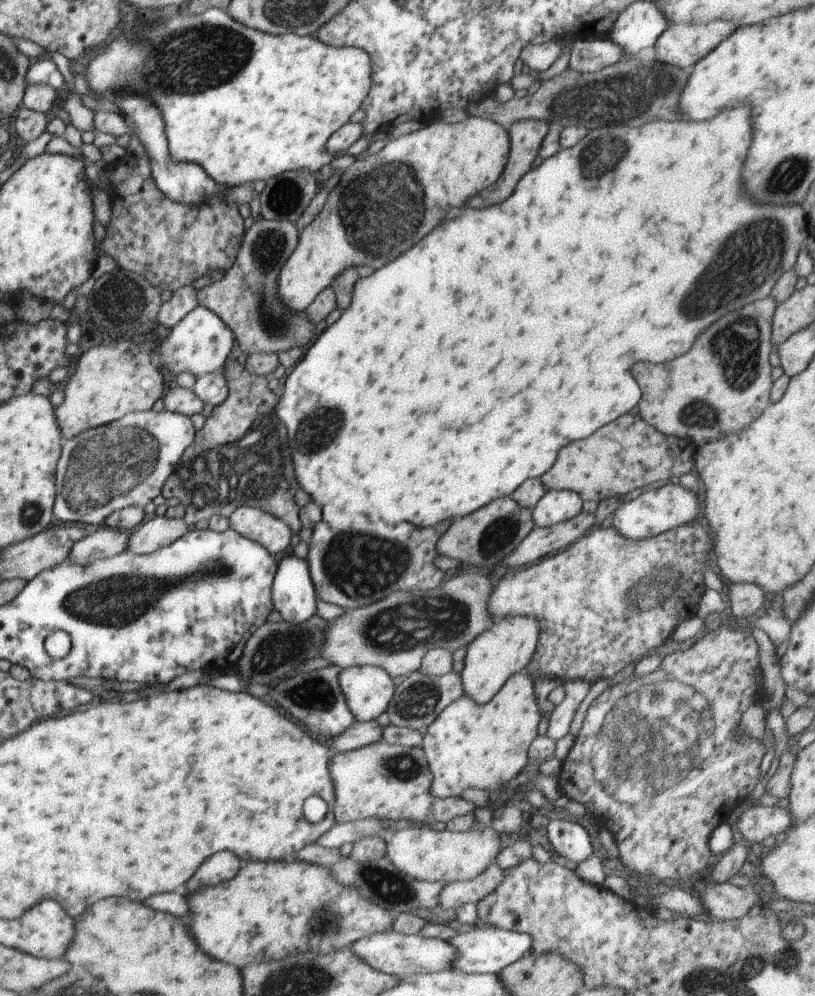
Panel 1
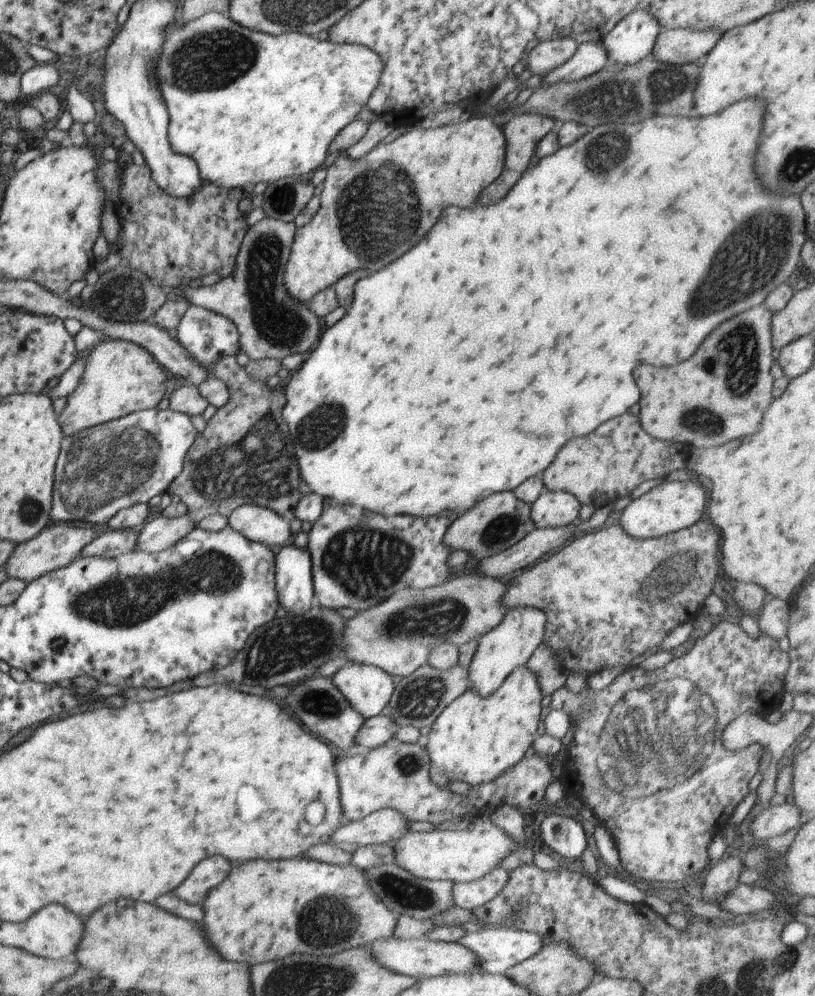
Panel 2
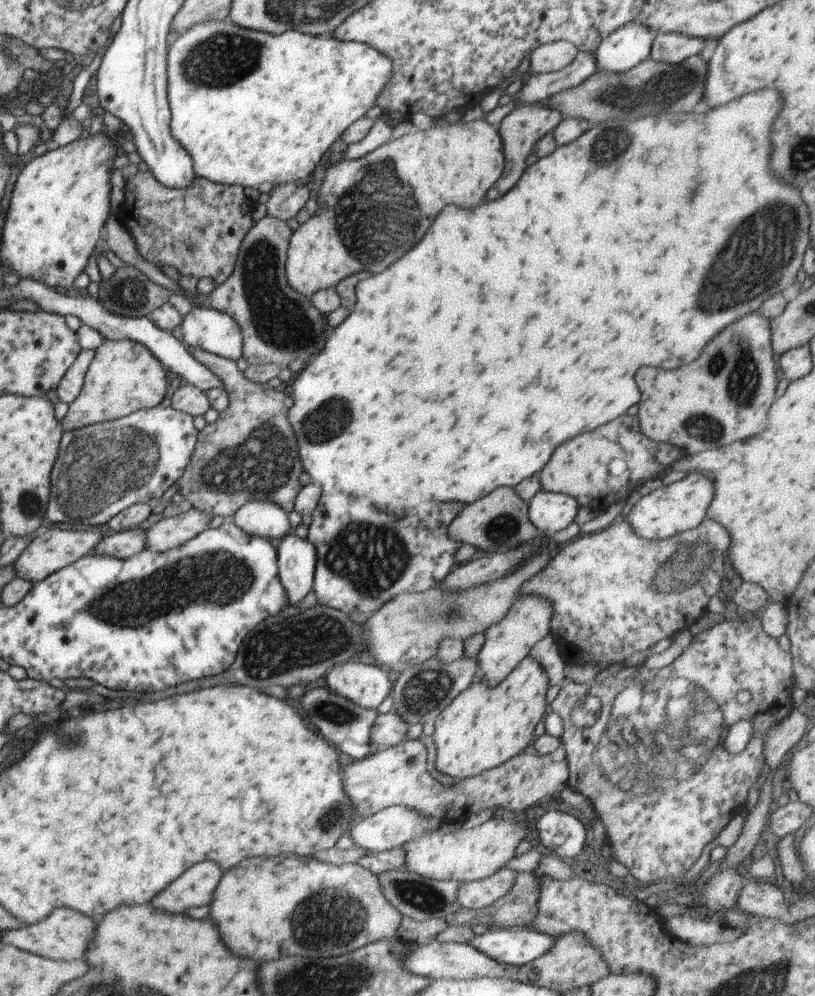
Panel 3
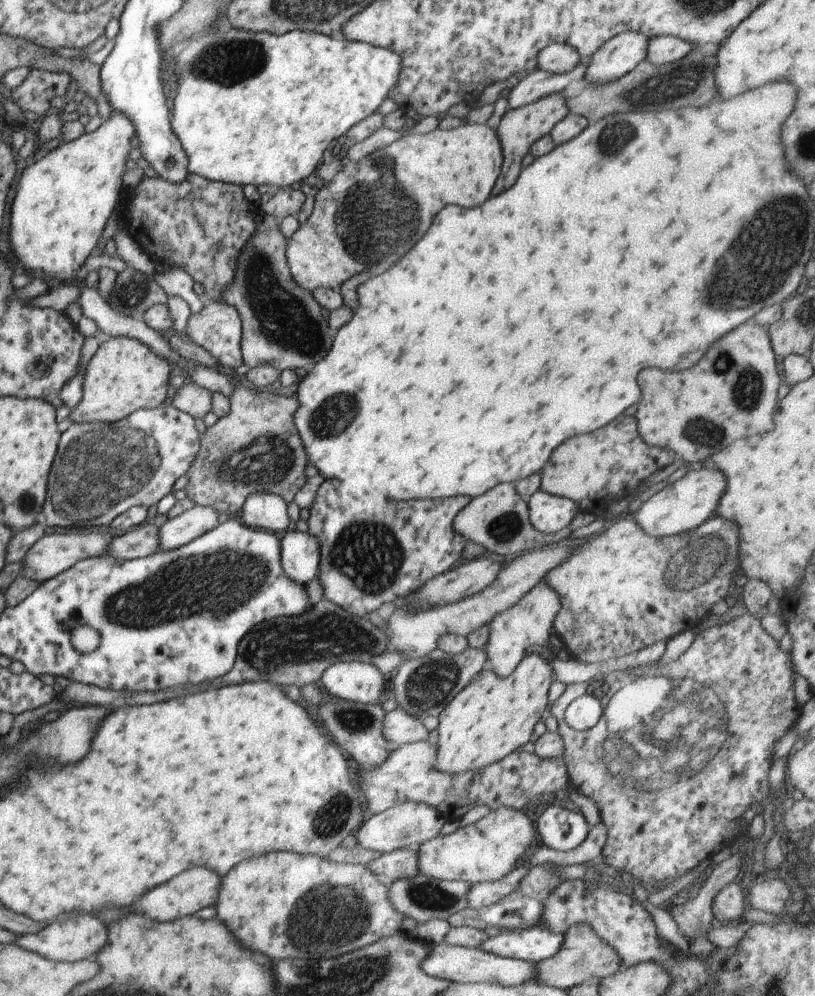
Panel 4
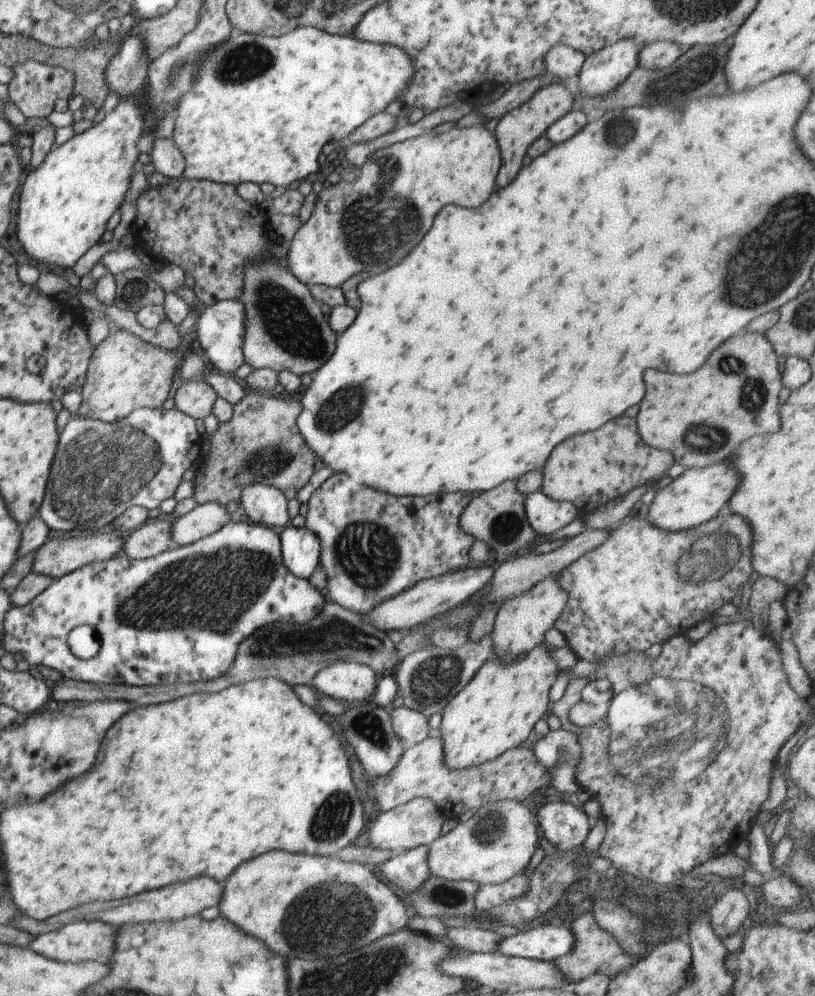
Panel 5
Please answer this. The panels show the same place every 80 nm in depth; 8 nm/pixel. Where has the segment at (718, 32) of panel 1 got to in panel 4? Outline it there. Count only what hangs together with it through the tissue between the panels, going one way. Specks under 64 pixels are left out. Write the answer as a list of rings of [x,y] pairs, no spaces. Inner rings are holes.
[[[671,36],[654,37],[648,41],[645,60],[654,66],[678,62],[694,48],[688,41]]]

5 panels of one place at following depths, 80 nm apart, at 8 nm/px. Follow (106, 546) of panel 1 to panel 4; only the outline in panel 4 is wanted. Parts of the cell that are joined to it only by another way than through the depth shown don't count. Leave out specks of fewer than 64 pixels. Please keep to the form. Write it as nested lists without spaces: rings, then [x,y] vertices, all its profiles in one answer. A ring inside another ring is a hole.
[[[154,524],[134,527],[126,534],[112,538],[105,554],[114,559],[126,561],[150,556],[159,551],[158,530],[160,528]]]

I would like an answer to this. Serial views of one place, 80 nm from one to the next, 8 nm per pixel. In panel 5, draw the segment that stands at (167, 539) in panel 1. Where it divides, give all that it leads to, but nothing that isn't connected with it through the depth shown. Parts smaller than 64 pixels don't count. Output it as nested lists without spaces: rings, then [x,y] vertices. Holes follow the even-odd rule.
[[[206,501],[173,524],[172,538],[177,546],[189,545],[214,534],[230,522],[230,514],[224,505]]]

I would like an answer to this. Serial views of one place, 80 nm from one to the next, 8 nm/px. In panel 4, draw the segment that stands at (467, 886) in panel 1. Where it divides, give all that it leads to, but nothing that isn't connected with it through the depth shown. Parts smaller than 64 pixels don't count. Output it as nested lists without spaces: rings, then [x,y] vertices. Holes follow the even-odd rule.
[[[520,863],[512,872],[502,876],[500,880],[470,885],[470,890],[466,894],[468,907],[480,909],[499,902],[518,888],[520,880],[528,874],[528,869]]]

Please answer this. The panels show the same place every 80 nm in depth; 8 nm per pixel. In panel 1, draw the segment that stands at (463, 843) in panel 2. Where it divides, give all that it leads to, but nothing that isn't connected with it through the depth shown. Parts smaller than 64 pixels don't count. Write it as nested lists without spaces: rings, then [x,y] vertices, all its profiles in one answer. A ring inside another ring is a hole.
[[[422,826],[405,828],[389,836],[386,856],[396,868],[421,881],[442,882],[466,881],[480,876],[498,853],[504,848],[499,833],[486,826],[478,830],[454,832],[450,826]]]

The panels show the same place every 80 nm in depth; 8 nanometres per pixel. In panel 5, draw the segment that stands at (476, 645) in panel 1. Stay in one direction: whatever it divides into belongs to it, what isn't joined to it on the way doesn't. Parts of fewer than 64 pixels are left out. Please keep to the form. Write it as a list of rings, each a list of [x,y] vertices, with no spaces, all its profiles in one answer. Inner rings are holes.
[[[558,574],[554,577],[545,578],[538,584],[532,586],[529,591],[523,592],[522,594],[512,597],[511,599],[506,599],[501,604],[497,617],[495,618],[495,623],[493,624],[493,631],[491,632],[494,646],[492,655],[495,658],[498,658],[497,654],[505,656],[505,659],[503,660],[498,658],[499,661],[502,661],[504,664],[510,664],[510,662],[515,661],[516,656],[522,654],[522,652],[527,654],[535,646],[542,643],[548,645],[544,640],[544,634],[546,634],[548,629],[555,626],[556,620],[558,620],[558,617],[562,614],[564,607],[568,605],[567,600],[569,599],[569,594],[560,586],[557,578]]]

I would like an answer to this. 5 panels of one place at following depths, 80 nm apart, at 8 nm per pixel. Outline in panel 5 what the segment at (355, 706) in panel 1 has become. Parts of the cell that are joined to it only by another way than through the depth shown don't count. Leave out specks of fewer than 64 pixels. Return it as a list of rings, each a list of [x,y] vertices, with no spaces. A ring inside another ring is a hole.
[[[338,661],[319,670],[309,686],[337,701],[361,702],[373,698],[380,678],[369,666]]]

